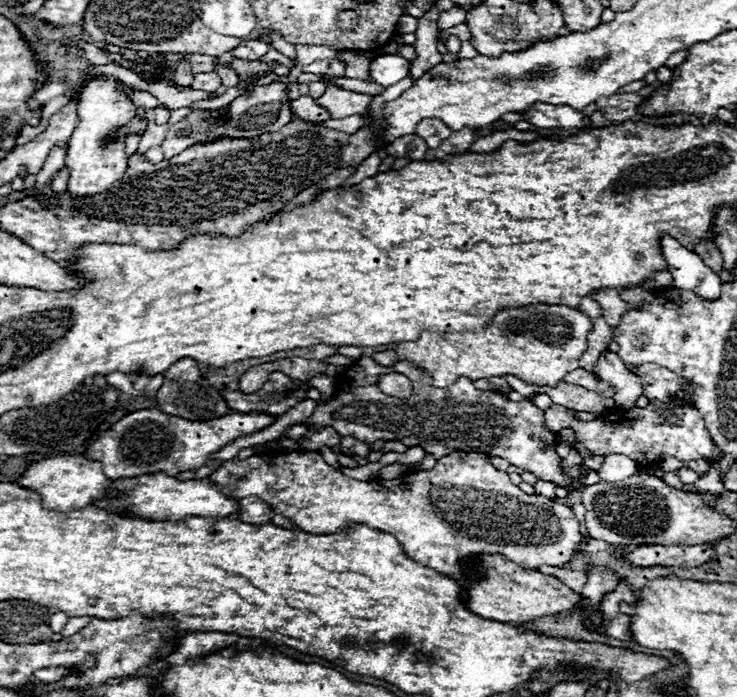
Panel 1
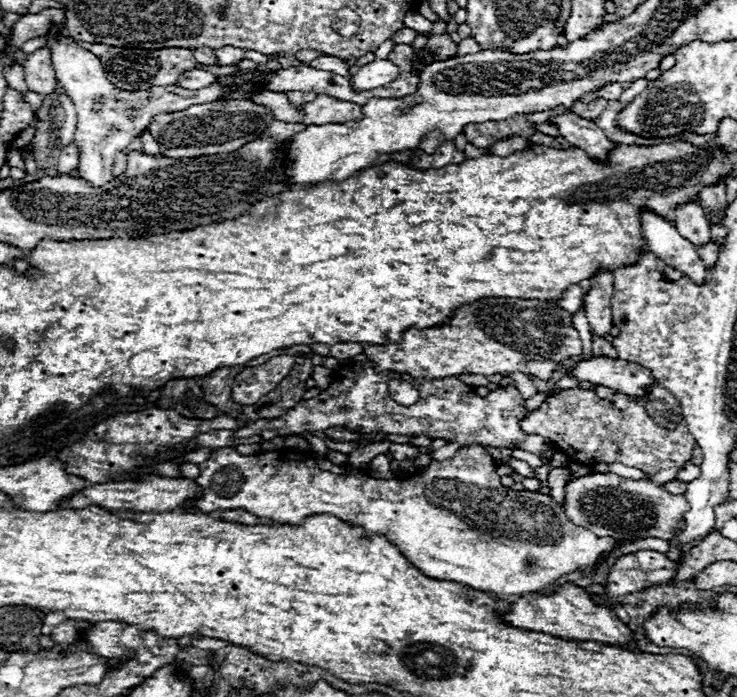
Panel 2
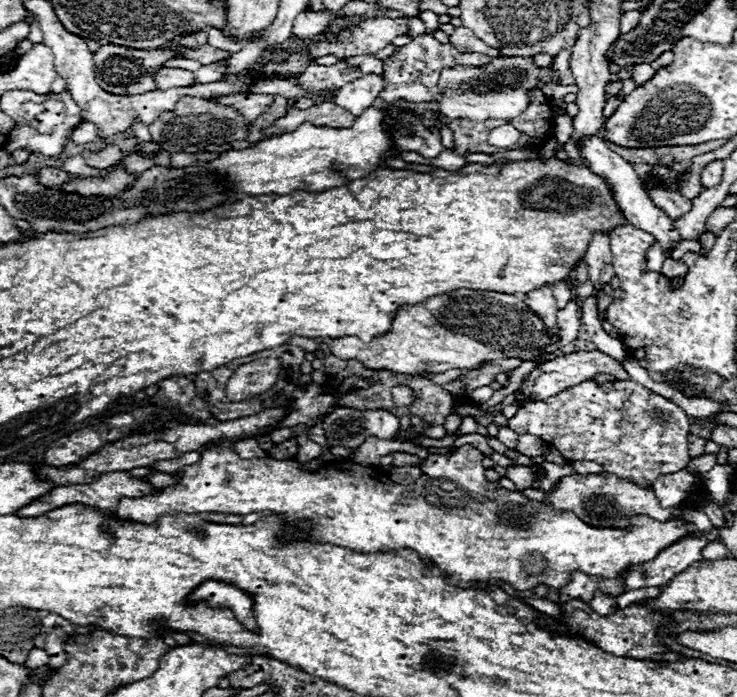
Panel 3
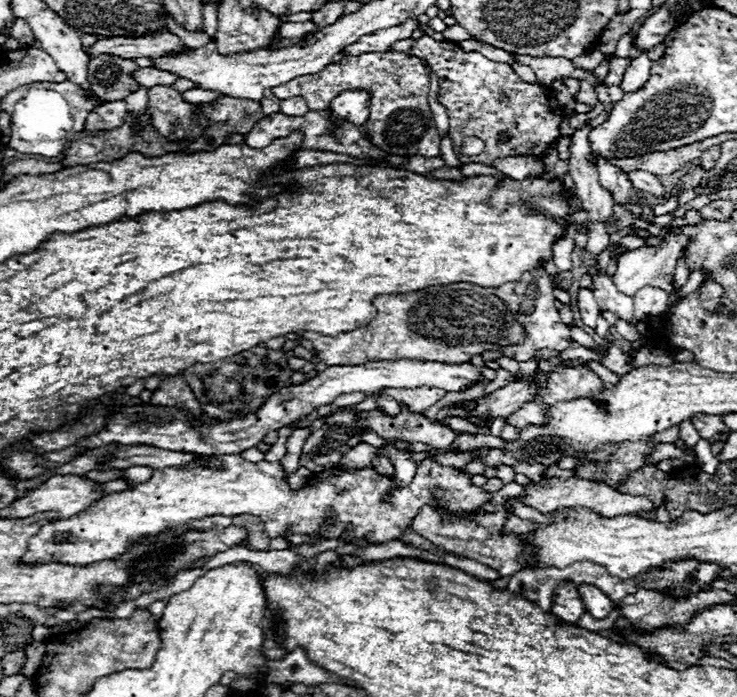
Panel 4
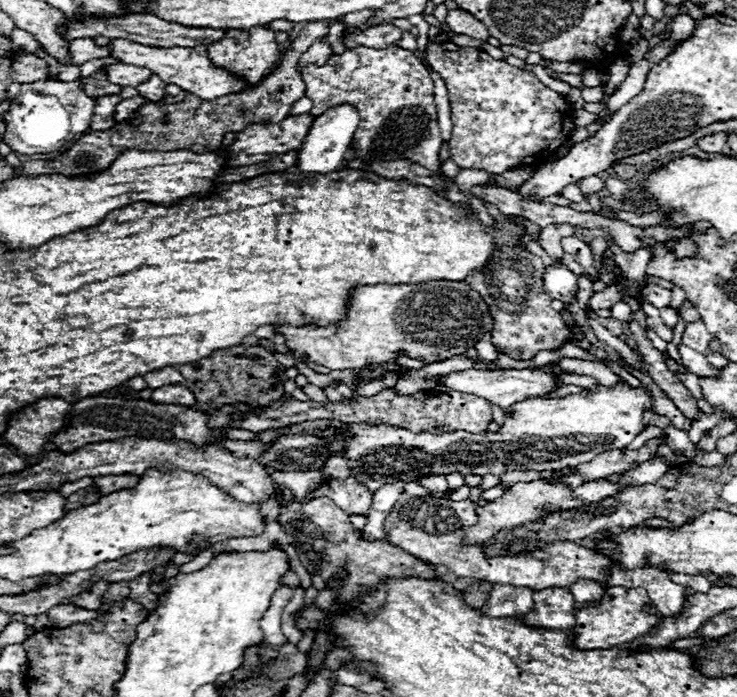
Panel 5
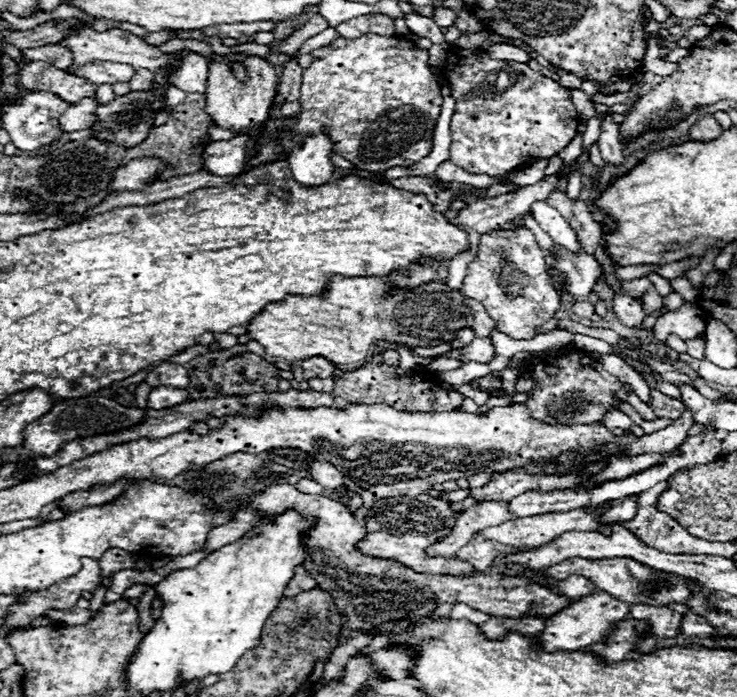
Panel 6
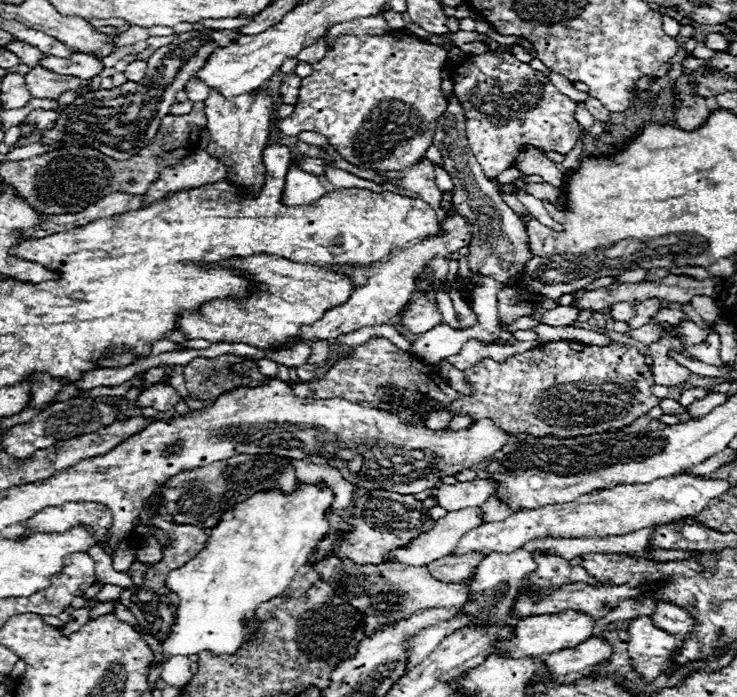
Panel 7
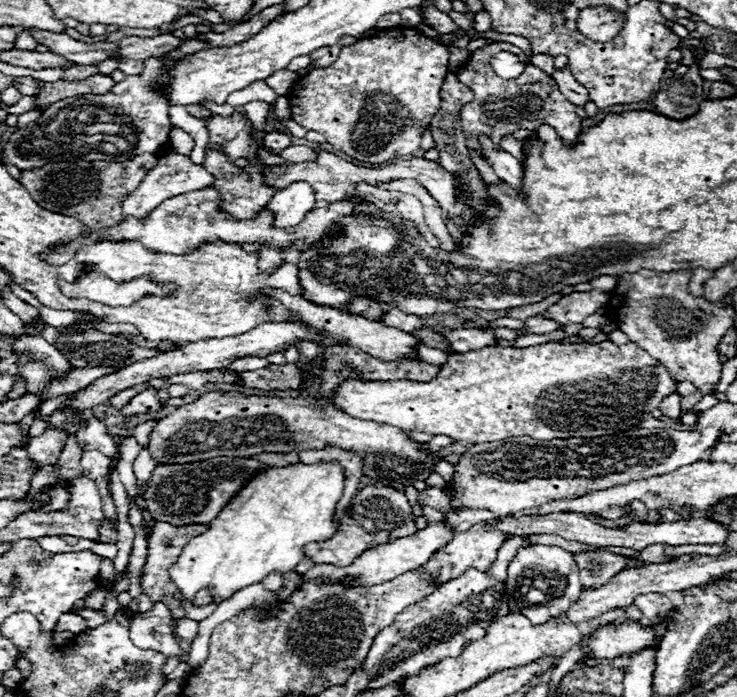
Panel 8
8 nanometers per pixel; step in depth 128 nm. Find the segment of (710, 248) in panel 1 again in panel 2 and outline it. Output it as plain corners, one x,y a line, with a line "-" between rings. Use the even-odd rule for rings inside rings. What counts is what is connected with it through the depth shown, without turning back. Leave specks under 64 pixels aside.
680,204
676,206
676,230
684,234
692,244
710,242
710,228
704,218
704,210
698,204

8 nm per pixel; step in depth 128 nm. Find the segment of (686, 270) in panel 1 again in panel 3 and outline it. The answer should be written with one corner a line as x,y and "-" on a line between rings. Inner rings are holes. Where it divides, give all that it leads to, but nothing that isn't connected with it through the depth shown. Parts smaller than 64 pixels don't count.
600,136
588,138
582,144
580,154
588,160
592,172
598,174
598,176
602,176
606,180
606,184
608,184
608,188
612,192
612,198
616,200
616,204
622,210
622,216
628,220
628,224
632,224
632,226
636,226
636,228
652,234
664,248
668,248
670,244
678,244
680,242
680,234
674,228
672,220
650,200
650,196
646,194
646,190
640,184
640,176
634,172
634,168
628,162
624,162
624,158
620,158
618,154
614,154

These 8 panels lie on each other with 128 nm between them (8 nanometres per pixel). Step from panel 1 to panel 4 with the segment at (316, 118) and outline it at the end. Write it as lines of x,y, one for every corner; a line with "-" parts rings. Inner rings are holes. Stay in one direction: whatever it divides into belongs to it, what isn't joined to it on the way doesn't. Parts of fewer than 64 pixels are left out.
192,88
192,90
182,92
182,100
190,102
190,104
206,104
206,102
216,100
216,98
220,98
220,94
212,94
208,90
196,90
196,88

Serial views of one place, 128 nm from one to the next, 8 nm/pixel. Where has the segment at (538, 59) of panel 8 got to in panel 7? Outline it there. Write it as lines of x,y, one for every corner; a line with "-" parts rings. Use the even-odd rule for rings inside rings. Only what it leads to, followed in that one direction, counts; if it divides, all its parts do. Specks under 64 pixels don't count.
550,70
550,73
548,75
550,81
552,84
563,94
567,95
571,99
573,99
576,102
583,102
588,98
589,94
585,92
580,92
572,86
572,83
569,82
564,76
559,75
553,71

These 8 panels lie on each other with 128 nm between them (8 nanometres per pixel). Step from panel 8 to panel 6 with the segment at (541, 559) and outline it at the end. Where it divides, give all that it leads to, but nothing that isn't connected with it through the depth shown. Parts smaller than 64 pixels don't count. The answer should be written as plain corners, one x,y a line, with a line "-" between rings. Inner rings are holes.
572,574
568,578
560,581
554,581
554,585
558,588
558,592
564,594
571,600
578,600
584,596
592,594
594,586
586,577
578,574

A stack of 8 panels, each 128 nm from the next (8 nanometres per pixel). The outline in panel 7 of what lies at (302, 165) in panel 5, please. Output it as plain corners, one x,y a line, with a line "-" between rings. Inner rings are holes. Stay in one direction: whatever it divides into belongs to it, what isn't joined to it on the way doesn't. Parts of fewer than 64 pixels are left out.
292,166
286,176
286,186
284,186
284,204
286,206
304,206
316,202
320,196
324,196
326,190
320,184
318,176
308,174

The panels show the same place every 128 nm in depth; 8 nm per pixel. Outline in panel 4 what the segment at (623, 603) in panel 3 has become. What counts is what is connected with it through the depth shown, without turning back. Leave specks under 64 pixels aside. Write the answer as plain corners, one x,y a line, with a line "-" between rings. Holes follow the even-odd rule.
617,610
612,611
609,614
609,617
601,620
592,618
590,614
584,613
575,625
593,632
599,632
602,630
610,629
614,625
618,617
619,614

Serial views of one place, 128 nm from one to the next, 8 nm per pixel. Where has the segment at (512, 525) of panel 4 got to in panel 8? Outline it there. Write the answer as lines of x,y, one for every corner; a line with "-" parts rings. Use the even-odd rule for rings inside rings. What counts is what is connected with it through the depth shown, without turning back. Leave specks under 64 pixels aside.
436,522
436,524
428,524
424,530
418,530
412,536
404,536
404,538
396,538
394,542
376,546
372,550
366,550
364,554
360,554
356,558
356,562
348,564
348,566
332,566
332,564
316,564
312,568
308,568
302,578
304,582
316,582
316,580
328,580
330,584
342,584
342,586
358,586
358,588
370,588
376,584
384,584
404,572
410,572
418,566
422,566
424,562
428,562
428,558
442,548
444,544
448,544
452,540
452,532
444,526
444,522

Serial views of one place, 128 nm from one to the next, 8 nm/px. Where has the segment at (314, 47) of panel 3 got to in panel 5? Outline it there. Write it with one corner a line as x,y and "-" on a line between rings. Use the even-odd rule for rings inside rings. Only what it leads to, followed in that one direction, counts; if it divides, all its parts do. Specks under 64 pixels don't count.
380,24
372,26
368,30
356,30
354,34
344,36
346,48
354,46
370,46
370,48
380,48
388,44
396,44
402,38
402,30
392,26
392,24

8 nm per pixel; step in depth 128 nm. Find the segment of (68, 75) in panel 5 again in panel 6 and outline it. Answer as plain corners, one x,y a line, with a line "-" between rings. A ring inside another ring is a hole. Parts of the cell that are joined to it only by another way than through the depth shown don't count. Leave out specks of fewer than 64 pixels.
80,26
76,32
72,32
68,38
64,38
60,44
68,46
72,50
73,67
70,71
72,74
80,68
80,64
90,62
90,60
110,60
110,62
128,64
132,68
148,68
152,72
156,68
164,66
164,62
168,60
168,54
162,54
154,46
148,46
142,38
130,34
128,30
122,30
122,28
114,28
114,30
106,30
106,32
96,32
90,26
-
186,54
180,62
180,74
174,74
176,86
184,92
198,92
206,94
206,80
208,80
208,62
204,56

